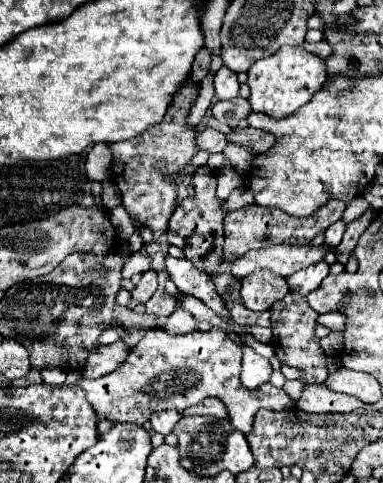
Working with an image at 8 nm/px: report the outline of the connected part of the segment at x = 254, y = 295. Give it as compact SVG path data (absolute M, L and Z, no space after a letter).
M258 270L242 280L240 296L242 304L246 304L250 310L270 310L272 304L282 300L288 294L288 284L278 274L272 274L270 270Z

